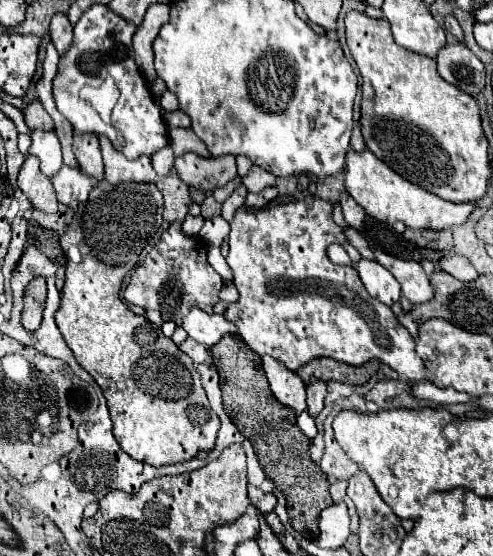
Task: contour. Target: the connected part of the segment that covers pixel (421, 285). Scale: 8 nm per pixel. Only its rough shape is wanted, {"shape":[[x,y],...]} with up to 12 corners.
{"shape":[[377,250],[375,258],[399,280],[411,304],[431,300],[429,276],[419,262]]}

